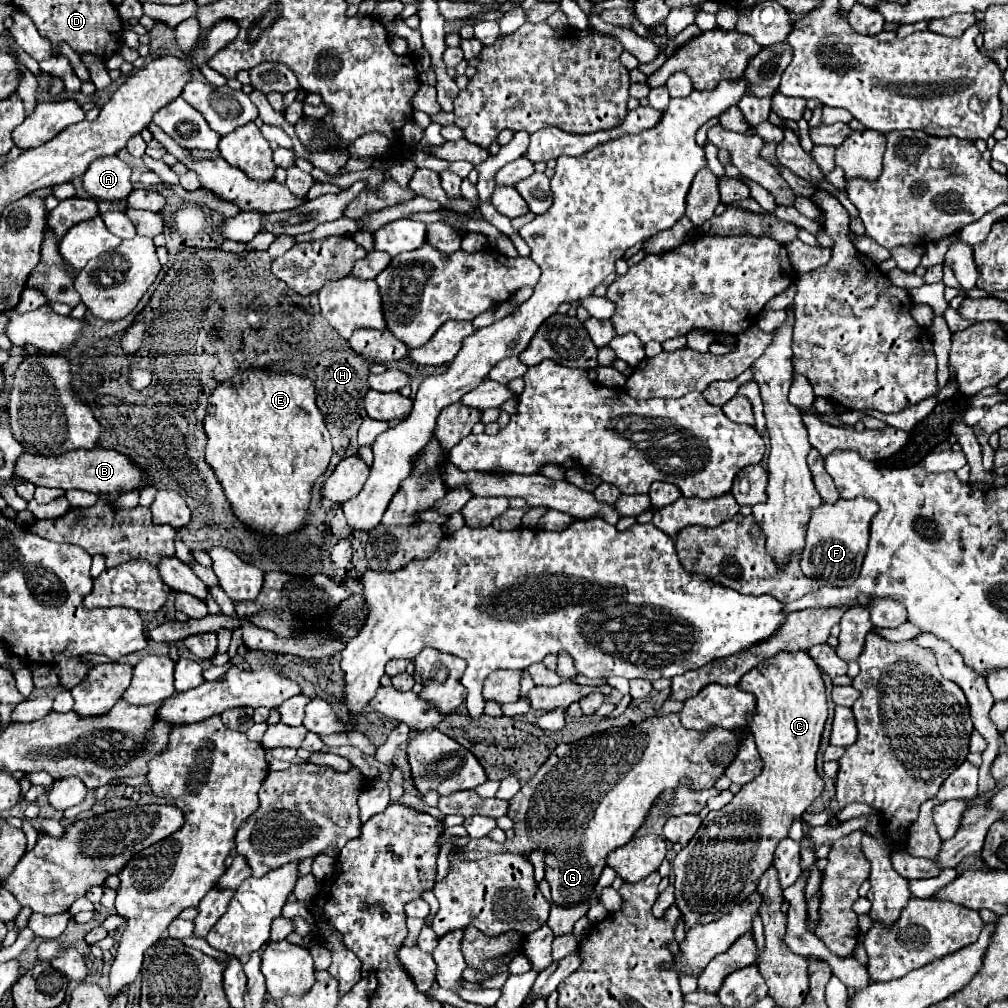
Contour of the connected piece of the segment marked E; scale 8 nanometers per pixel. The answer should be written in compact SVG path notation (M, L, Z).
M240 371L216 387L204 419L208 435L206 463L220 481L226 501L246 529L258 535L290 535L306 525L314 481L326 473L332 443L324 415L316 405L314 383L298 375L268 375L266 371Z

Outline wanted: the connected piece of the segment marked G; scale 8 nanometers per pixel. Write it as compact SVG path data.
M678 713L648 717L638 725L614 727L604 733L586 737L574 745L558 745L538 773L522 785L522 789L510 799L508 817L514 821L514 839L496 843L488 837L474 839L468 845L456 849L460 859L482 859L494 853L520 853L532 851L544 853L544 877L552 887L552 899L556 905L574 905L592 897L596 881L606 867L606 857L616 847L626 845L636 829L644 823L652 803L664 789L674 789L682 777L692 781L692 789L714 787L724 769L736 757L742 735L722 727L710 727L708 731L690 731L680 723Z

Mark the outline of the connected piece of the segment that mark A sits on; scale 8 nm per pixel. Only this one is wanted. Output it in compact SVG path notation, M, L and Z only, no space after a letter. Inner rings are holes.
M116 155L96 159L82 175L82 183L92 199L112 203L126 201L134 189L130 183L130 167Z

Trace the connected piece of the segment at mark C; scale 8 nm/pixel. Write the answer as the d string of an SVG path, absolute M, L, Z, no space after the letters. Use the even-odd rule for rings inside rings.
M778 653L772 659L758 663L750 669L738 683L742 691L756 697L756 711L748 717L750 731L754 735L760 757L764 757L764 771L752 783L744 785L734 799L720 811L710 811L702 821L698 833L674 859L674 887L676 887L676 907L684 915L686 929L698 925L700 921L716 921L726 915L736 903L748 899L760 881L760 875L772 865L776 845L788 835L790 825L812 805L812 801L822 793L824 781L816 773L816 753L820 737L826 723L826 689L822 673L808 653Z

